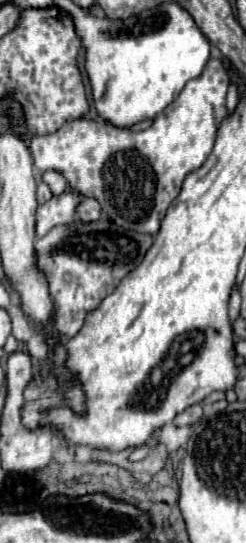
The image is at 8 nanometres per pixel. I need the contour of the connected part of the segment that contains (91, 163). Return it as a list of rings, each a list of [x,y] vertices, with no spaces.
[[[212,46],[212,56],[210,56],[206,68],[202,70],[202,74],[198,78],[190,80],[184,86],[184,90],[180,92],[180,96],[170,106],[166,106],[154,118],[152,126],[146,130],[134,132],[134,130],[116,128],[104,120],[78,118],[78,120],[66,122],[60,130],[56,130],[52,134],[34,136],[30,140],[34,166],[40,172],[46,172],[46,170],[60,172],[74,192],[78,192],[80,196],[98,200],[102,214],[108,220],[112,220],[116,226],[120,226],[124,230],[134,230],[140,234],[154,236],[160,230],[160,222],[162,222],[168,206],[178,196],[186,174],[198,170],[210,156],[214,140],[216,140],[216,130],[228,114],[226,112],[226,90],[230,86],[230,78],[228,78],[228,72],[226,72],[222,60],[224,60],[224,56],[220,54],[220,50],[216,50],[216,46]]]

